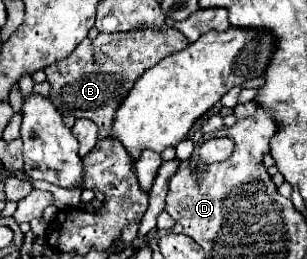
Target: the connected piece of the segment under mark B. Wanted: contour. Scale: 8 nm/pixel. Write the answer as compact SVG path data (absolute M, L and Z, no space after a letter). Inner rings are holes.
M171 26L165 28L141 28L123 34L99 34L95 40L85 38L71 56L45 68L47 82L51 84L49 100L63 116L93 120L101 136L105 136L113 124L117 106L125 100L135 80L167 54L183 50L189 40Z

